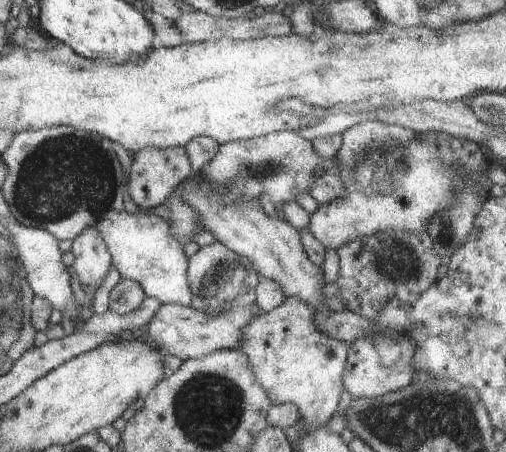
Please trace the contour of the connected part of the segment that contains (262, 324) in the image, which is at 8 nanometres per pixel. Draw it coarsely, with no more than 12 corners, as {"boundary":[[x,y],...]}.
{"boundary":[[297,297],[259,311],[237,351],[272,405],[326,427],[347,343]]}

